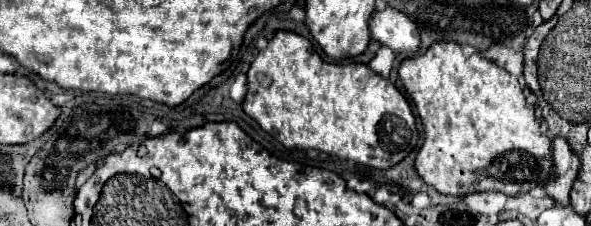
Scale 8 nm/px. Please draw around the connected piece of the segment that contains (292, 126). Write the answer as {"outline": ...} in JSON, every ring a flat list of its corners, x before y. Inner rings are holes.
{"outline":[[278,31,274,35,274,39,268,43,268,47,264,51,260,51,248,71,248,93,246,93,246,99,244,99,244,111,258,121,258,125,272,133,276,131,276,139,286,145,286,147,296,147,296,149,318,149,318,151,324,151,324,153,330,153,330,155,336,155,336,157,344,157,344,159,352,159,356,163,362,163,362,165,368,165,368,167,374,167,374,169,388,169,396,163,400,163,416,145,418,145,418,127,416,127,416,119,414,119,414,113,410,109,410,103,408,99,384,77,376,75,368,65,360,65,360,63,326,63,312,47,312,43,302,37,302,35,296,35,292,31],[258,73,266,73,272,77,272,87,264,89,260,83,258,83]]}

